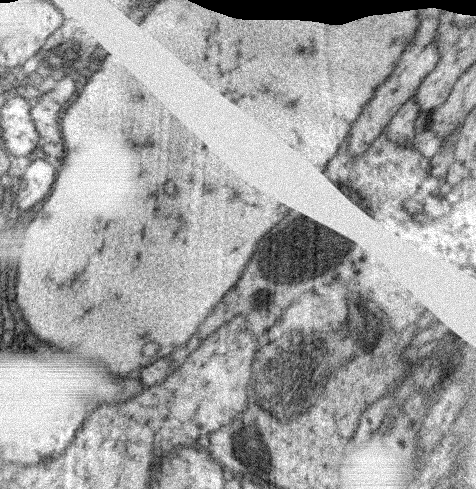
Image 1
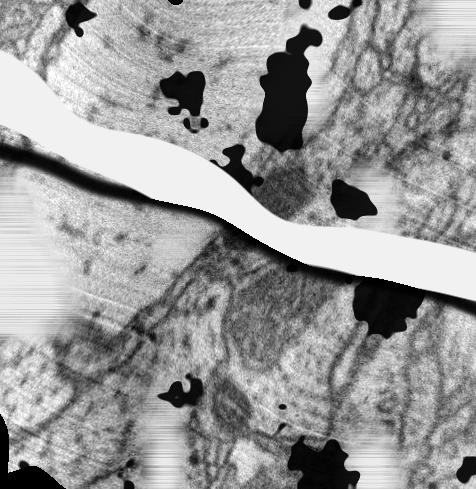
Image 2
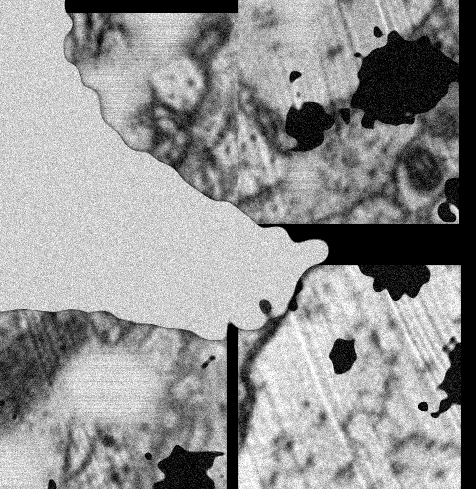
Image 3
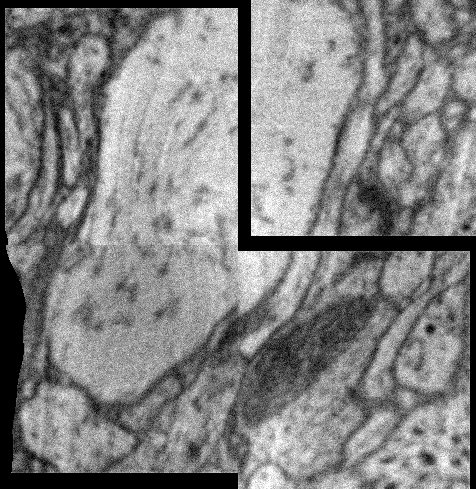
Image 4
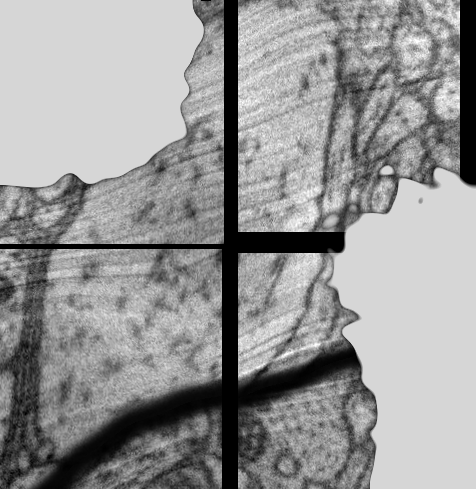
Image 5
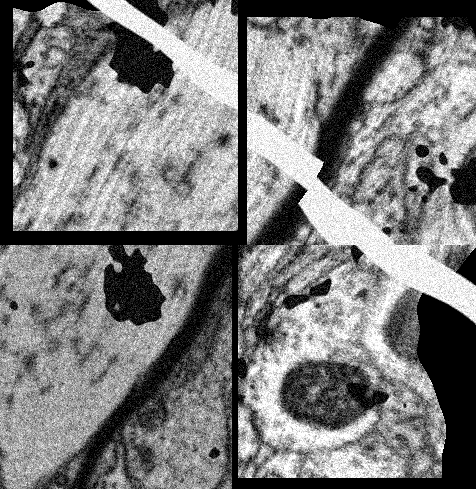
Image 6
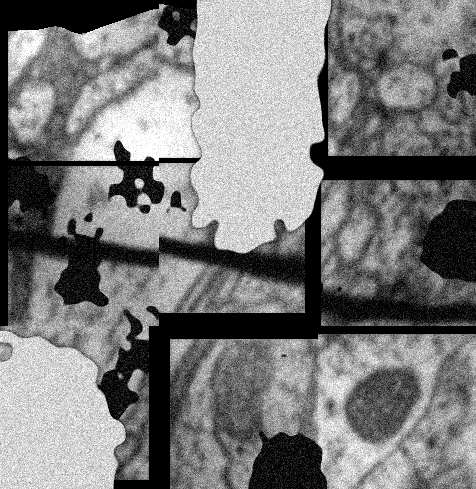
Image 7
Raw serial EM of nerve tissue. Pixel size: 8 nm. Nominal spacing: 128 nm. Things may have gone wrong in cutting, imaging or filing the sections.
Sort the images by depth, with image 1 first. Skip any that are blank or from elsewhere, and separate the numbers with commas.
1, 2, 3, 4, 5, 6, 7

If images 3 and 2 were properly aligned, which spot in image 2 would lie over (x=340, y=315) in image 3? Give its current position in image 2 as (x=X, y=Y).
(x=125, y=28)

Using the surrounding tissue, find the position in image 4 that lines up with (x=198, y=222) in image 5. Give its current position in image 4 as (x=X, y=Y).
(x=172, y=201)

